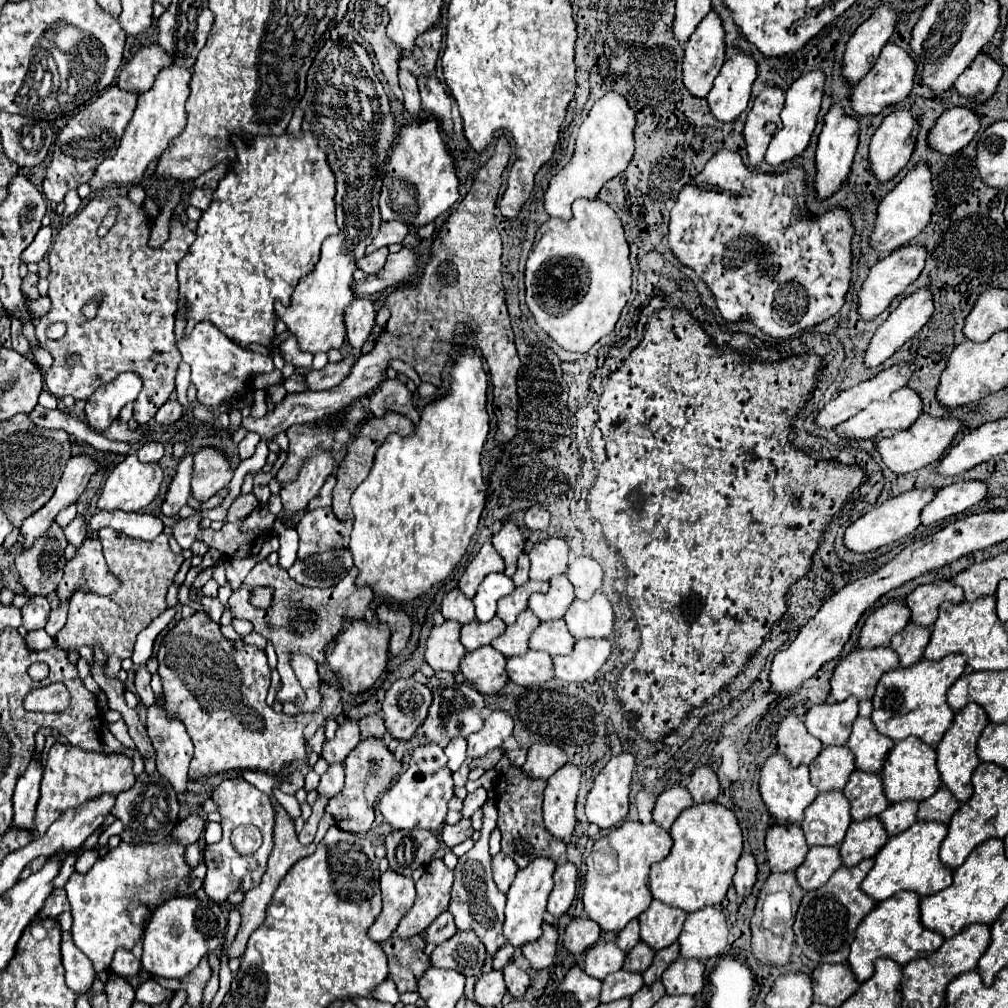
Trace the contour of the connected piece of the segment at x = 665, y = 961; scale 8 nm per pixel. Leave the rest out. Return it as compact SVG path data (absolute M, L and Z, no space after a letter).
M673 943L671 947L665 947L663 951L657 951L655 957L653 957L653 965L651 965L651 969L649 969L647 973L643 973L645 983L649 985L649 983L659 981L661 975L663 975L663 971L665 971L677 957L679 957L679 945L677 945L677 943Z

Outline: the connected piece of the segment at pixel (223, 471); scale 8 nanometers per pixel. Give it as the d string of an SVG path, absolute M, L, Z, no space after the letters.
M203 447L195 451L191 493L199 503L211 499L217 491L227 487L231 479L233 479L231 463L219 449Z

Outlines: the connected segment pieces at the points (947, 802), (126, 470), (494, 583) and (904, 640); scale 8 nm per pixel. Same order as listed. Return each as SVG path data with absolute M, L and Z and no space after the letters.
M941 787L935 795L931 795L931 799L925 799L923 803L919 803L917 819L919 821L937 821L937 823L949 825L953 813L959 807L961 807L959 801L955 801L953 795L945 787Z
M131 453L111 469L97 507L105 511L139 511L157 497L161 479L163 471L159 463L141 463L137 453Z
M505 573L485 575L485 579L481 581L481 585L473 597L475 617L479 621L489 621L491 617L495 617L497 599L509 595L513 589L515 589L515 585L511 583L511 577L507 577Z
M909 623L901 633L893 635L889 647L899 655L901 667L909 667L923 657L923 651L929 643L929 635L931 629L915 627L913 623Z

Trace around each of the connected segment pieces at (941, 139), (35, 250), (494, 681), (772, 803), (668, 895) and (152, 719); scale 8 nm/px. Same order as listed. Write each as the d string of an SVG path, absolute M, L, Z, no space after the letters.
M965 107L947 109L927 135L927 145L943 155L953 155L963 149L977 133L979 117Z
M41 227L37 237L33 239L33 243L27 247L27 251L21 253L21 263L25 263L25 265L39 263L51 247L51 237L53 237L53 229L51 227Z
M483 645L475 651L465 653L459 669L479 693L491 695L499 693L507 683L507 673L503 673L503 661L505 657L499 655L499 651L495 651L491 645Z
M775 753L773 757L769 757L761 769L761 781L759 781L759 793L763 797L763 803L767 807L767 811L771 813L771 817L775 817L775 821L779 825L801 825L803 821L803 811L805 807L809 807L817 793L815 787L809 781L809 769L807 767L791 767L787 763L787 759L783 759L783 755Z
M701 803L699 807L693 805L673 823L671 839L673 847L667 859L651 867L651 897L665 905L679 907L685 913L719 905L731 885L735 863L743 851L743 835L735 813L717 803Z
M155 699L155 703L147 709L147 735L155 747L155 763L157 763L157 771L167 777L171 781L171 785L175 787L177 793L185 791L185 785L189 781L187 777L187 769L191 763L191 755L193 755L193 743L187 735L185 725L177 719L177 717L169 717L163 709L163 699Z

